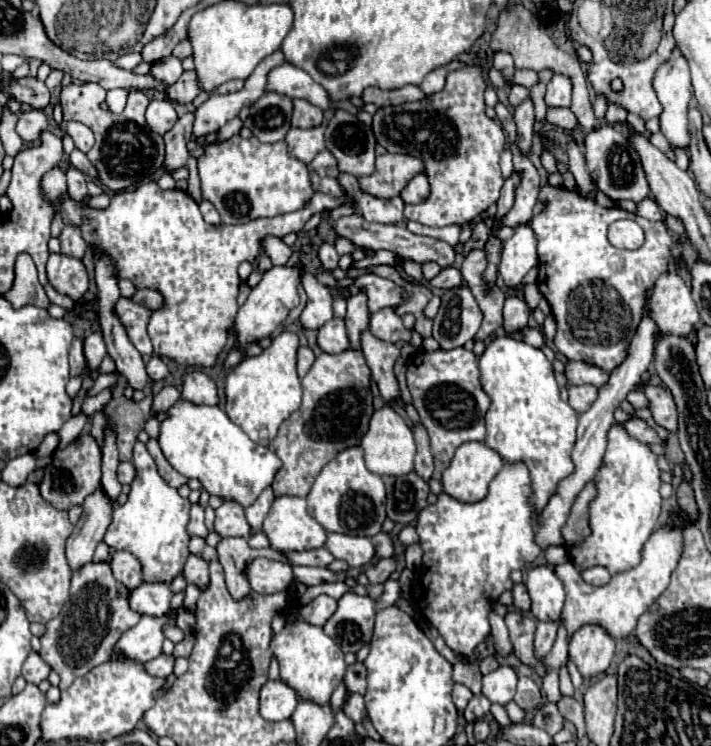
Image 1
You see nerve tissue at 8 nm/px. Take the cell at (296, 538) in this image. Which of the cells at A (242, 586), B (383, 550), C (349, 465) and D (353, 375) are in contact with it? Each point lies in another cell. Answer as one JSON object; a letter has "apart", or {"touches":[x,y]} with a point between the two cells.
{"A":{"touches":[274,549]},"B":"apart","C":{"touches":[313,516]},"D":{"touches":[290,495]}}

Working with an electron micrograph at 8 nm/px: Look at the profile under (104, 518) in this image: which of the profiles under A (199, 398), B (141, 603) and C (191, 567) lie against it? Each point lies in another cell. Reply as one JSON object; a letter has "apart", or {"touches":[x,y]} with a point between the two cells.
{"A":"apart","B":"apart","C":"apart"}

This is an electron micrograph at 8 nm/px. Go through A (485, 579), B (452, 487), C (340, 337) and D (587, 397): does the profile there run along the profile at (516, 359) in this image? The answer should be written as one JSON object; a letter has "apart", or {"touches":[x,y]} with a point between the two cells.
{"A":{"touches":[530,478]},"B":{"touches":[495,450]},"C":"apart","D":{"touches":[571,407]}}

